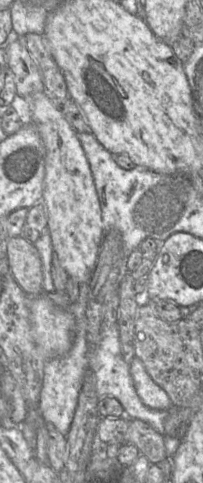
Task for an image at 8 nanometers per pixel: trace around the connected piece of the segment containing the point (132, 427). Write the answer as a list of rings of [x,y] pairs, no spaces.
[[[130,419],[129,420],[129,426],[128,426],[127,432],[124,436],[123,443],[110,443],[110,444],[117,444],[118,447],[120,447],[120,445],[122,445],[122,444],[135,445],[140,452],[140,455],[144,455],[145,457],[147,457],[147,459],[149,460],[149,462],[151,464],[158,464],[159,462],[161,462],[167,458],[167,453],[166,453],[165,445],[164,445],[163,436],[160,433],[158,433],[153,427],[151,427],[148,423],[146,423],[142,420],[139,420],[139,419]]]

